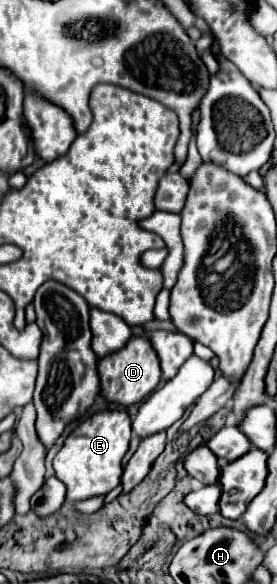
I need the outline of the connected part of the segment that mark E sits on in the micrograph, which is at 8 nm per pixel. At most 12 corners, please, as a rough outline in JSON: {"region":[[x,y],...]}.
{"region":[[127,412],[81,422],[53,460],[73,502],[119,486]]}

